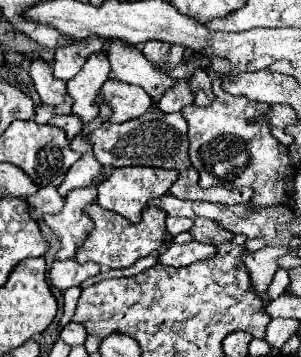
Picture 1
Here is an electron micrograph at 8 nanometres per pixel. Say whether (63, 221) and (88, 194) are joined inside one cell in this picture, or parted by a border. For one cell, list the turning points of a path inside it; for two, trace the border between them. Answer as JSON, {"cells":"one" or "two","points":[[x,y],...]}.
{"cells":"one","points":[[71,205]]}

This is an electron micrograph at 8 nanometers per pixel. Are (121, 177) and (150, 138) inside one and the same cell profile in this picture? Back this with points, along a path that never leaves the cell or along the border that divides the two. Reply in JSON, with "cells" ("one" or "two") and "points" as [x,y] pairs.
{"cells":"two","points":[[110,169],[130,166],[153,166],[177,170],[179,172],[179,176],[176,182],[172,184],[170,191]]}

